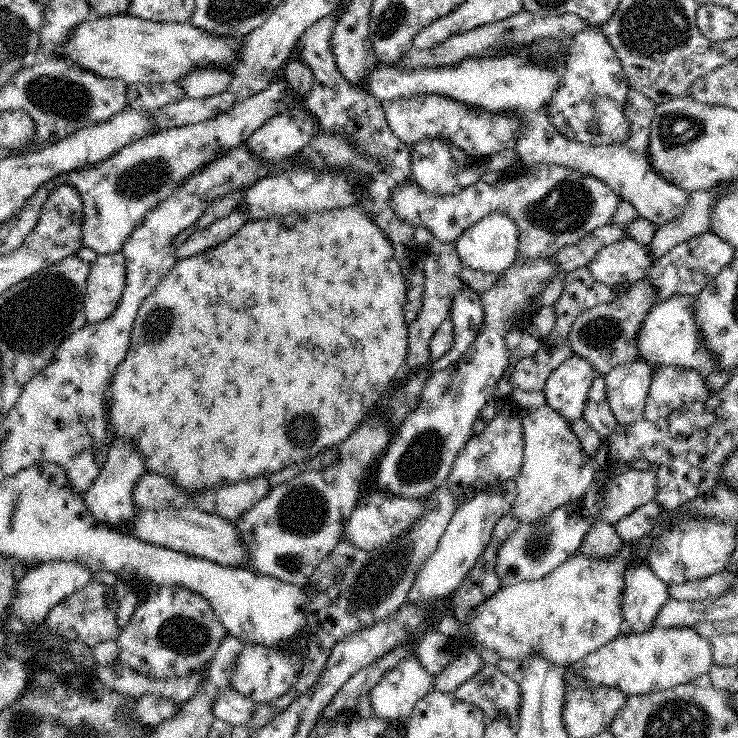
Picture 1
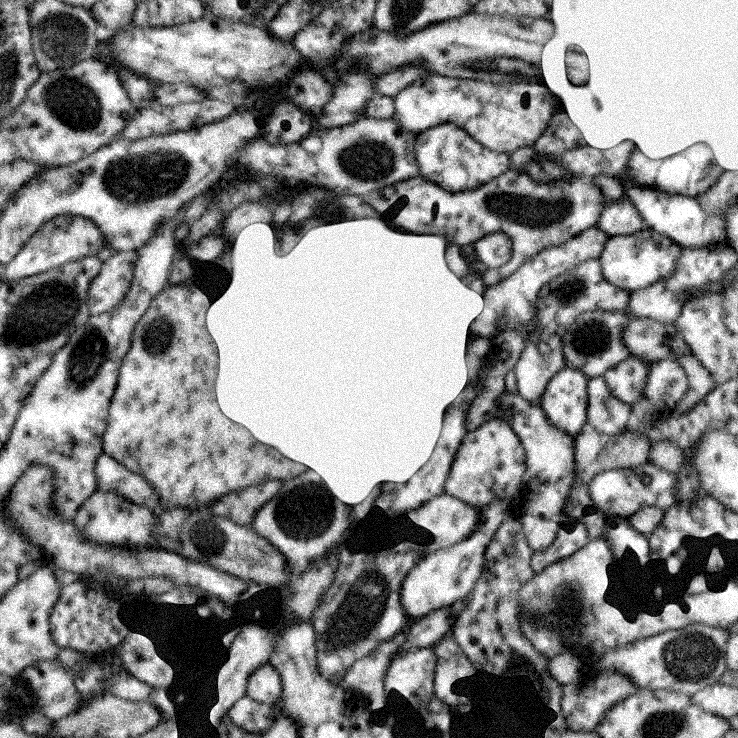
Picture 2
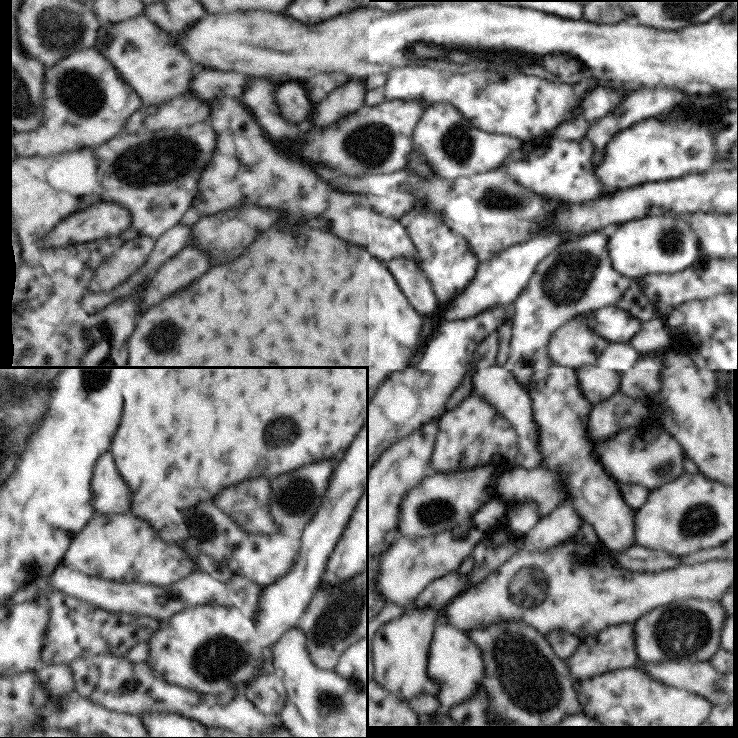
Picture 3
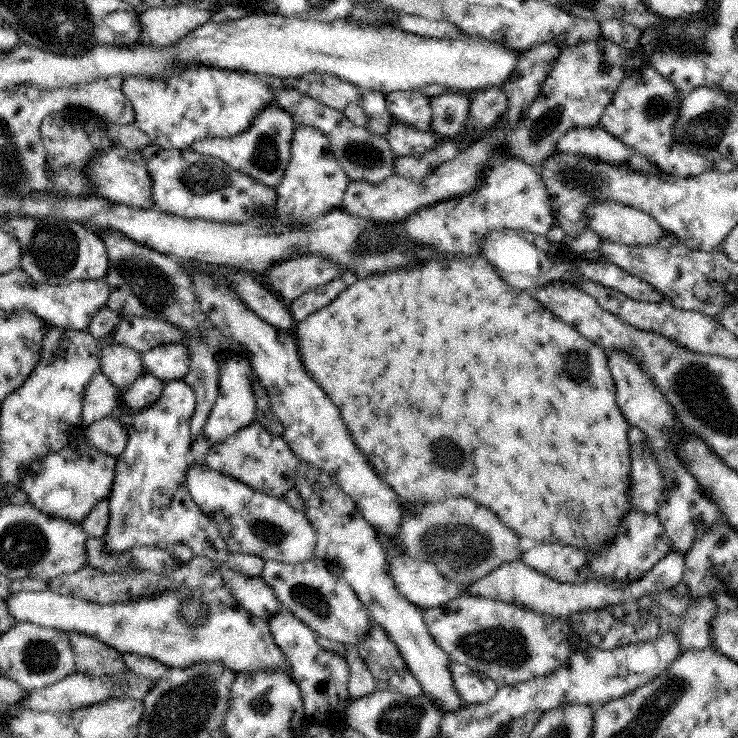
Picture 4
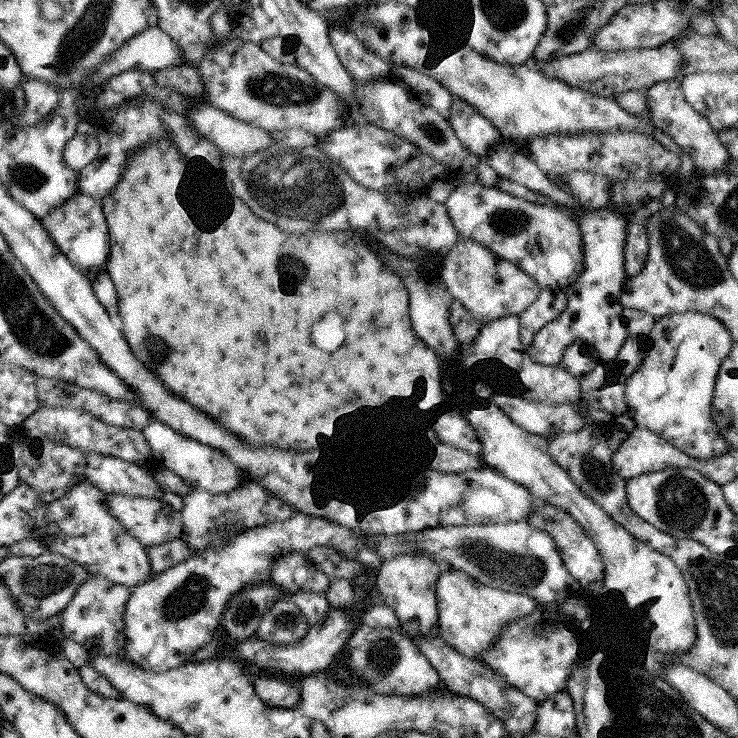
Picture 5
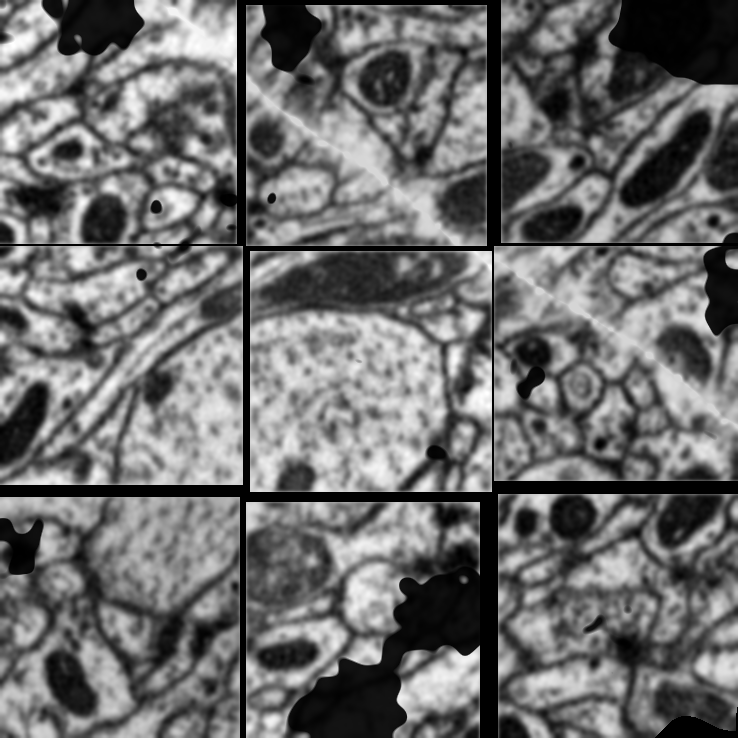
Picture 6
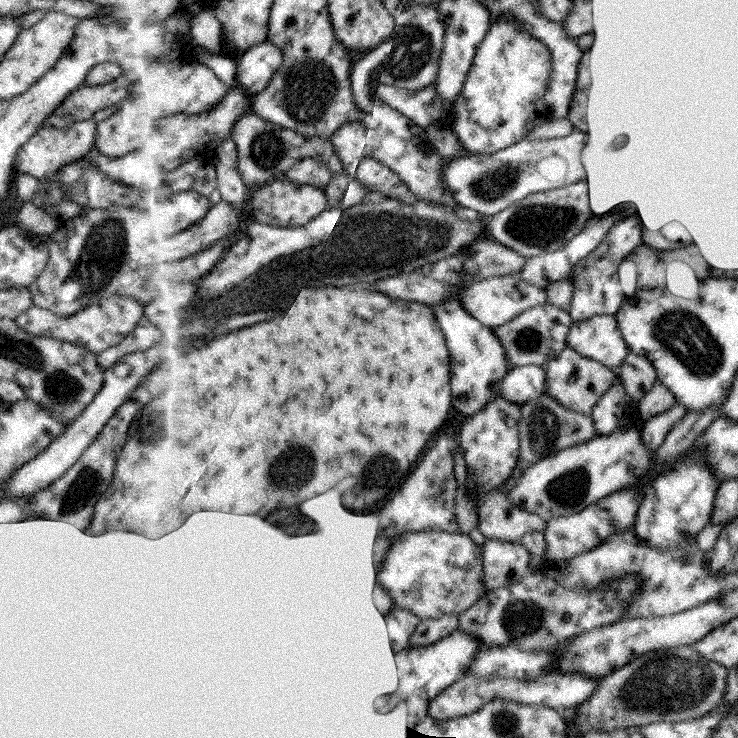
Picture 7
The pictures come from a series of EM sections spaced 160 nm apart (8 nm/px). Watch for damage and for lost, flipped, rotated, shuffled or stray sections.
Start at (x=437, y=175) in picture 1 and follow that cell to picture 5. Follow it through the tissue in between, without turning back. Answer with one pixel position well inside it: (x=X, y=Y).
(x=473, y=616)

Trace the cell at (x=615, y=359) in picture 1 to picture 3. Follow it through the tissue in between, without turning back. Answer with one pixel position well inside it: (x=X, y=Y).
(x=573, y=346)

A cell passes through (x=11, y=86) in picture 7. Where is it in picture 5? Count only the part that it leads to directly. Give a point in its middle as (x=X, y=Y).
(x=41, y=724)

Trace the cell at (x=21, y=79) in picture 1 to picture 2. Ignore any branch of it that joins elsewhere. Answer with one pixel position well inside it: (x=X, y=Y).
(x=71, y=113)

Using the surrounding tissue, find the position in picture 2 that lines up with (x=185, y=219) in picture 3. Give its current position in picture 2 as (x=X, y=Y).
(x=181, y=234)

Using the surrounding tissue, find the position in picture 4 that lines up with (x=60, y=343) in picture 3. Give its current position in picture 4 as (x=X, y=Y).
(x=696, y=334)

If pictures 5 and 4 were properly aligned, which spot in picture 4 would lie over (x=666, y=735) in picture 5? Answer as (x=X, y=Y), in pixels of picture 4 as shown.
(x=52, y=18)

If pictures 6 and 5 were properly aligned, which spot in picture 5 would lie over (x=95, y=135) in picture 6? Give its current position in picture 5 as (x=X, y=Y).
(x=86, y=591)

